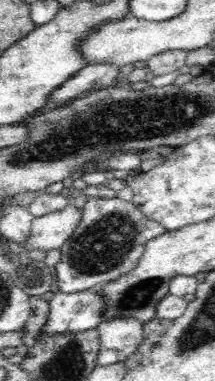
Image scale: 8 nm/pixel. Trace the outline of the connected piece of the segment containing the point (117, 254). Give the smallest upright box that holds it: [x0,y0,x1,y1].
[55,196,167,293]

